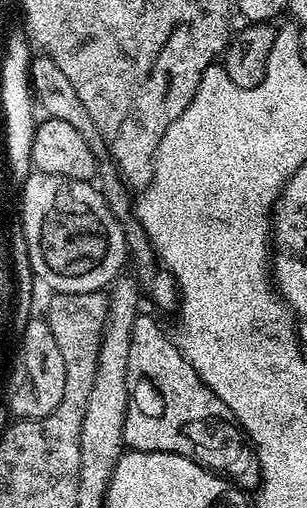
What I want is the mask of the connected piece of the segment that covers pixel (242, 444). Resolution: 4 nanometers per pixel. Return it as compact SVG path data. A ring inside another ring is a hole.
M140 314L132 326L132 346L128 350L128 410L124 418L124 445L136 452L171 452L196 461L201 468L209 468L243 490L257 489L262 483L262 471L258 455L250 443L242 425L216 398L214 391L196 374L196 370L184 358L177 343L162 333L162 328L146 314Z

